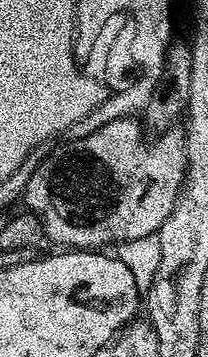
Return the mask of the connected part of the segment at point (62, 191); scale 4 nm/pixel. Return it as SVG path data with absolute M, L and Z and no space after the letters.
M108 119L93 134L79 134L64 148L51 152L31 172L23 200L43 222L48 241L67 250L103 250L122 241L154 237L169 218L187 174L187 150L182 139L167 136L150 144L143 140L144 125L135 120Z

